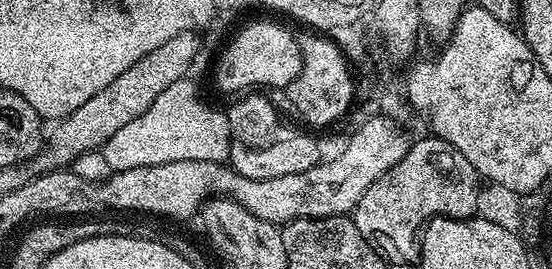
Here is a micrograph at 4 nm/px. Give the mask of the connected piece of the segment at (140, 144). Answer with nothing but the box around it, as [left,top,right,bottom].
[103,77,228,171]

